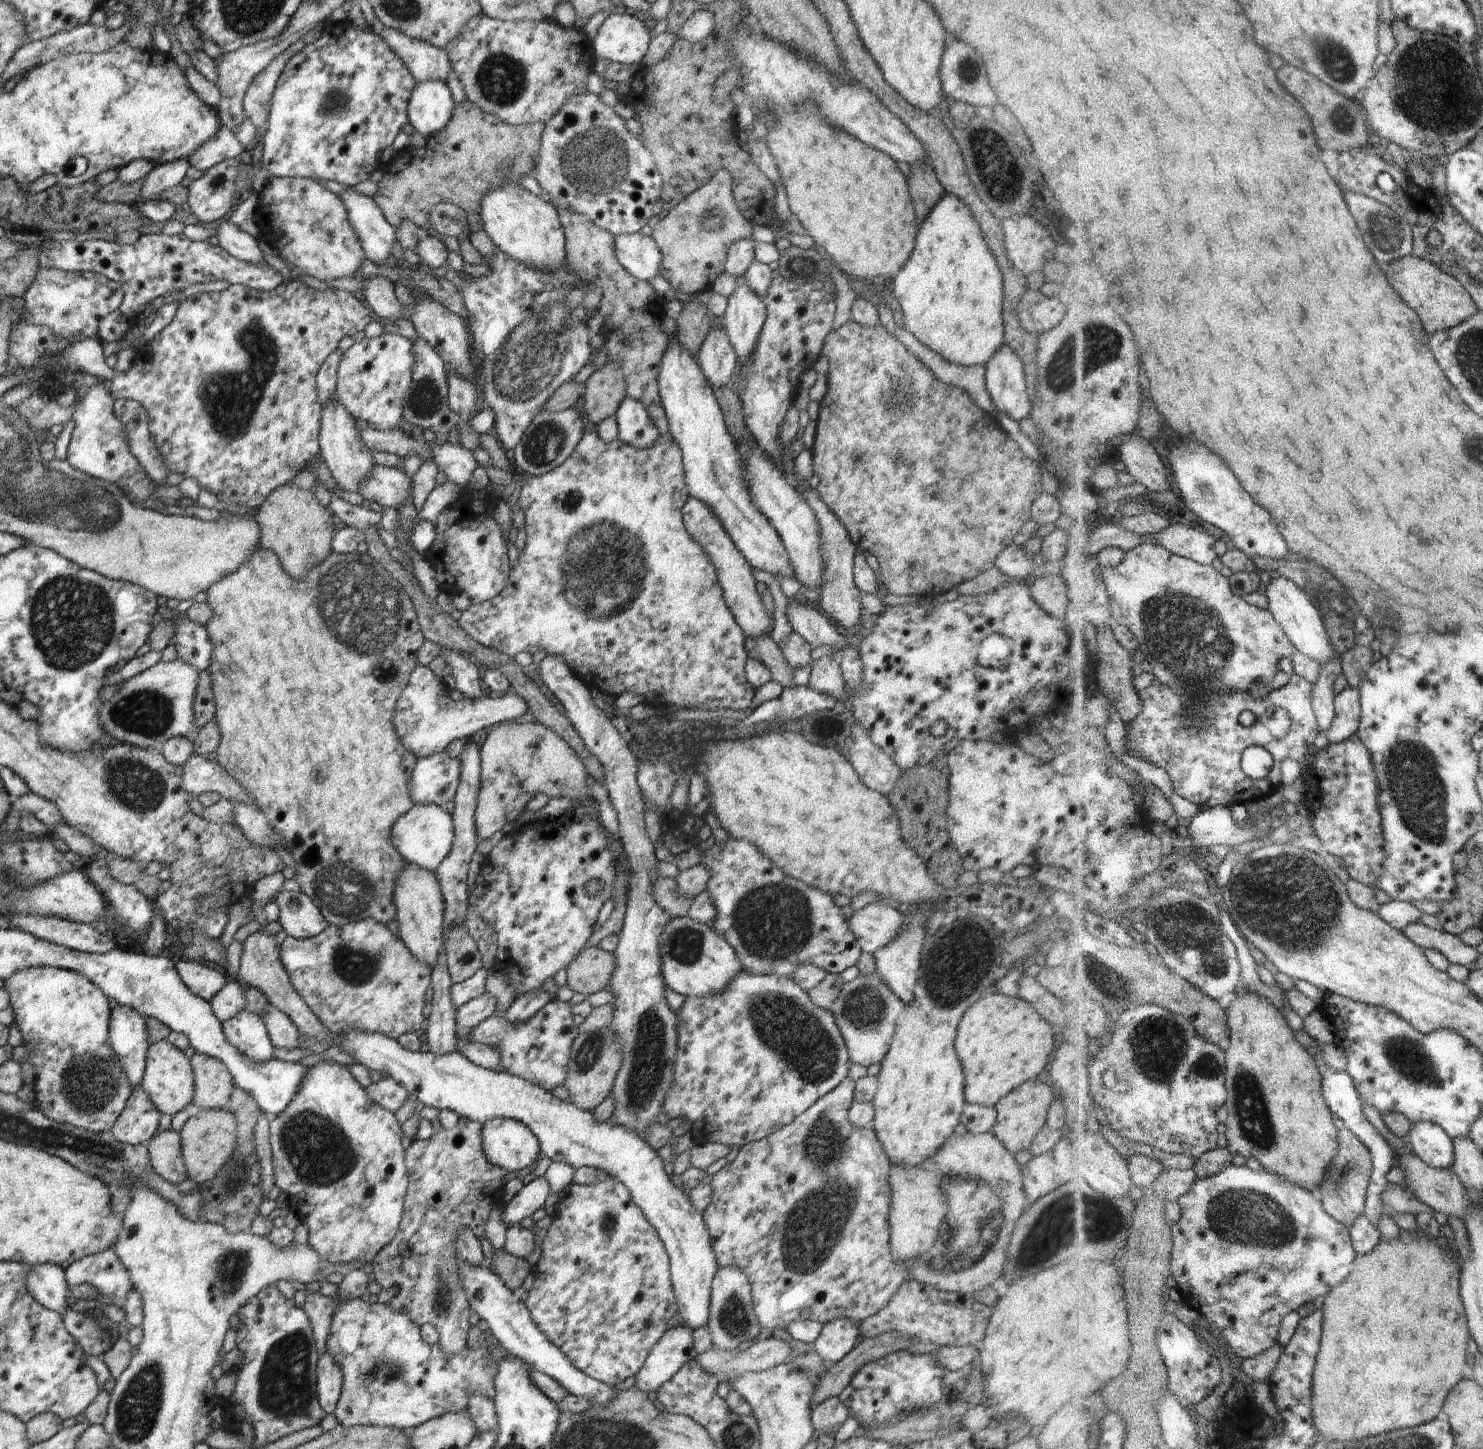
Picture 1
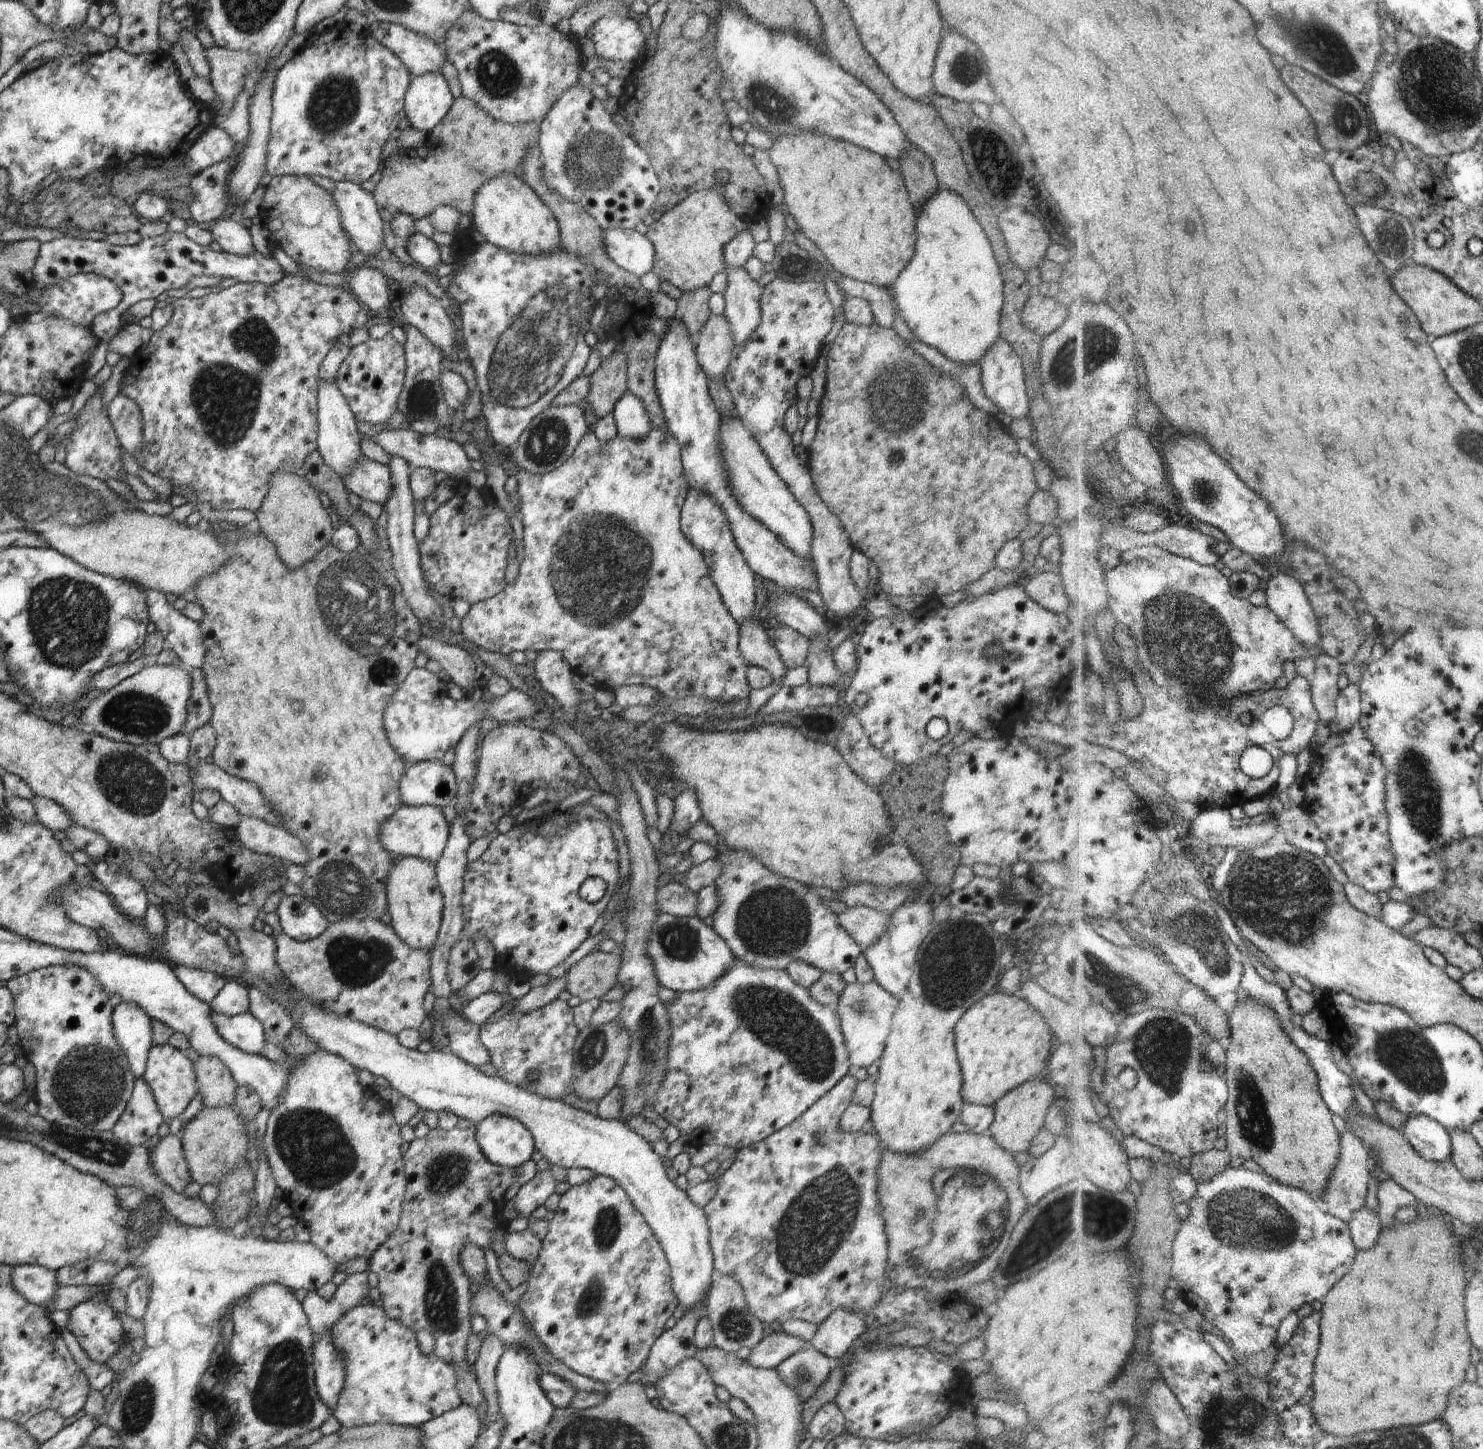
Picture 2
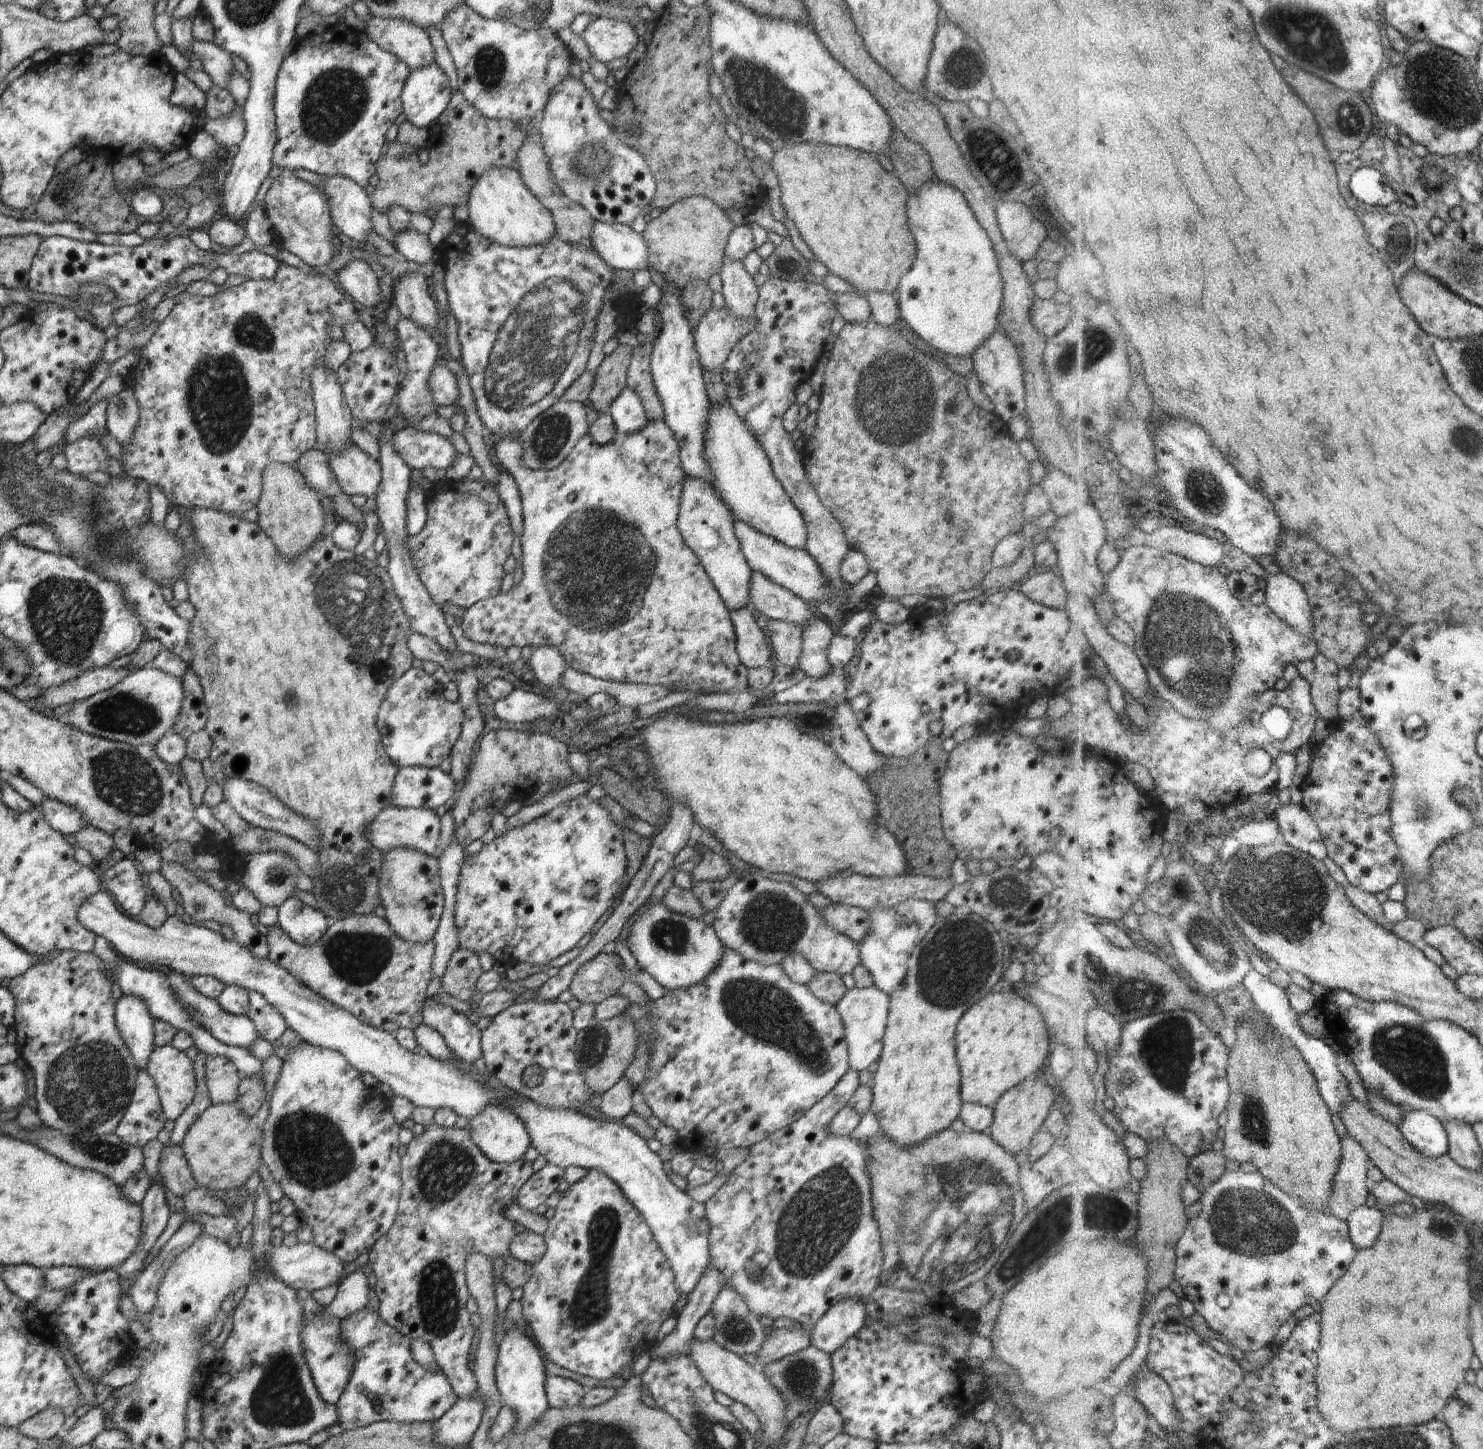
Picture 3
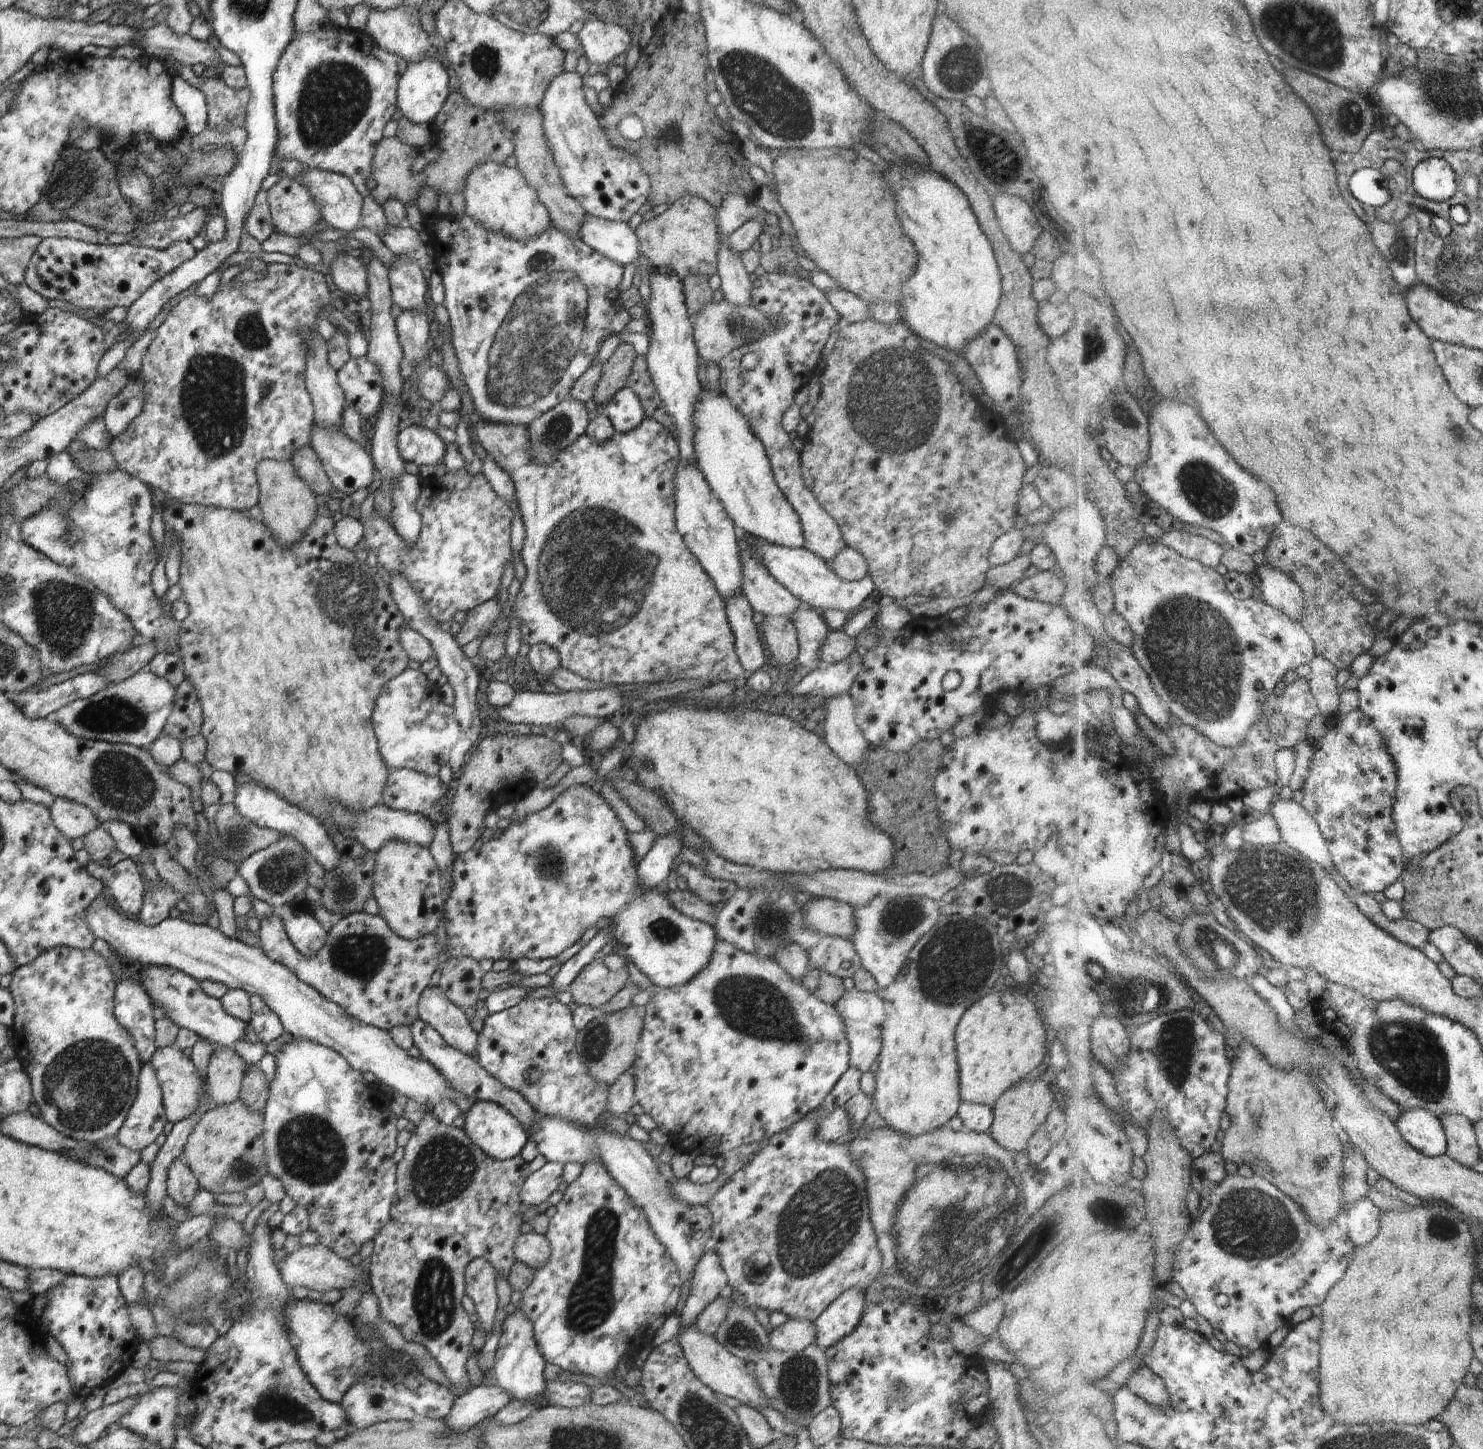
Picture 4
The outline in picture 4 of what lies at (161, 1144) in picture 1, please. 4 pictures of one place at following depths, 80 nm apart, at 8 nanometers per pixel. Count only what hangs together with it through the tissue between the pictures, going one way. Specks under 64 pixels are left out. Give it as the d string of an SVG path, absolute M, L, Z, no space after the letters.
M182 1157L174 1159L167 1172L167 1196L188 1208L200 1190L199 1182Z

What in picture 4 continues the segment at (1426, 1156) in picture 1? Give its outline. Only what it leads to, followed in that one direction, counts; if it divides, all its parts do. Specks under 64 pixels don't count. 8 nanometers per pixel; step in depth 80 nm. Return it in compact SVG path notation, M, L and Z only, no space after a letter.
M1425 1108L1403 1110L1395 1120L1404 1138L1431 1157L1446 1155L1449 1149L1447 1129L1442 1118Z

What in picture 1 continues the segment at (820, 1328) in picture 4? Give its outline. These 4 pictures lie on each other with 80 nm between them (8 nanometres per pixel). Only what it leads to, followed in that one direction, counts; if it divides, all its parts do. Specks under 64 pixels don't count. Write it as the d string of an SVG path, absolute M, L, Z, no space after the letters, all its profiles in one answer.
M838 1317L824 1323L818 1338L812 1342L813 1350L826 1364L844 1358L861 1339L859 1324L846 1317Z

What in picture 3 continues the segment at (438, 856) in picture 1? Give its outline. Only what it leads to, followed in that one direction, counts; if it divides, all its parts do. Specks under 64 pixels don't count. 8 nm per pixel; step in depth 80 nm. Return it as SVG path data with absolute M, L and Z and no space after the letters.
M390 805L383 808L376 815L376 818L369 822L364 836L381 853L396 847L408 847L412 850L421 850L422 853L432 856L436 852L440 836L440 813L432 809L407 809L406 807Z

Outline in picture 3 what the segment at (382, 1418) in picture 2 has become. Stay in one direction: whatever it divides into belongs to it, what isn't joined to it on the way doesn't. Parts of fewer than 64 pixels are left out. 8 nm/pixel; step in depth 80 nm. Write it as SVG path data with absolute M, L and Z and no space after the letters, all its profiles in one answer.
M367 1308L355 1312L352 1316L341 1320L341 1333L355 1356L353 1371L337 1402L339 1414L338 1424L344 1430L365 1427L380 1421L396 1421L401 1423L433 1422L442 1418L456 1402L457 1394L448 1382L443 1371L437 1366L436 1371L422 1368L413 1359L410 1346L413 1340L398 1333L395 1327L391 1327L382 1320L378 1312L372 1312Z

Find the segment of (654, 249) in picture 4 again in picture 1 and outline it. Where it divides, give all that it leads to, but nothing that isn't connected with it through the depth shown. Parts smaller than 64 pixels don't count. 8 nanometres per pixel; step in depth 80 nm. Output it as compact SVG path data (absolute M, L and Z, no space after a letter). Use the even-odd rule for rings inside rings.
M719 170L702 186L673 206L653 227L652 240L656 242L663 259L659 275L670 282L674 290L684 294L698 295L713 288L717 276L725 271L724 265L728 249L738 239L753 239L752 226L748 219L738 210L732 192L732 174ZM719 209L721 225L709 229L703 221L711 212Z

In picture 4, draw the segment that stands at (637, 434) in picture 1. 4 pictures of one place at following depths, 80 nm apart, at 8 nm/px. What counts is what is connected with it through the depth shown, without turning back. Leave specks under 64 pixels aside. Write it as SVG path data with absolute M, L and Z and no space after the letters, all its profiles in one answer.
M628 386L622 387L606 403L605 415L610 419L616 433L627 433L646 418L640 399Z

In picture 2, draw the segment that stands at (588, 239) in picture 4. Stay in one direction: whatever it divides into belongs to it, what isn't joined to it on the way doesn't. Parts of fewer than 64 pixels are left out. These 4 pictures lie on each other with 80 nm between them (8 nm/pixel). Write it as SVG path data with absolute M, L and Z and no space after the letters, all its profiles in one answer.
M603 229L603 244L612 262L638 278L654 266L653 244L635 229Z

